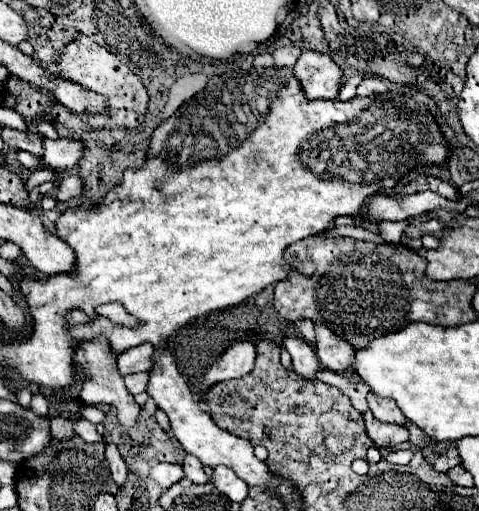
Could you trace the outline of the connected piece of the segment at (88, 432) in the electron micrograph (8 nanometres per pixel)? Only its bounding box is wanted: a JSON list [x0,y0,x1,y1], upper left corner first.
[74,418,102,442]

